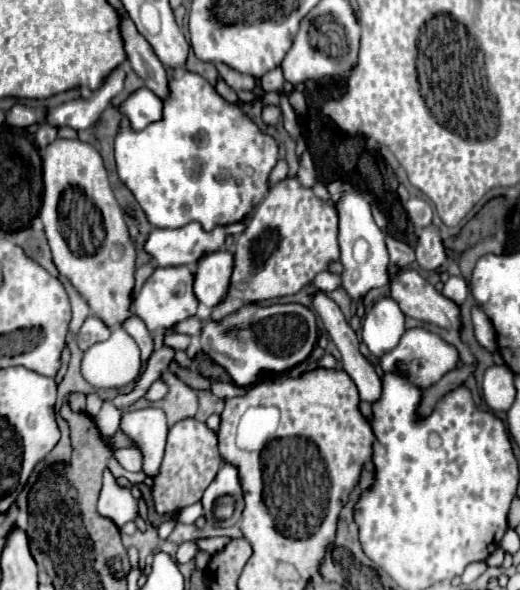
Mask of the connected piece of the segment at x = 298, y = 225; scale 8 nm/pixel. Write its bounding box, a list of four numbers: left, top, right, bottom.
[209,177,339,323]

